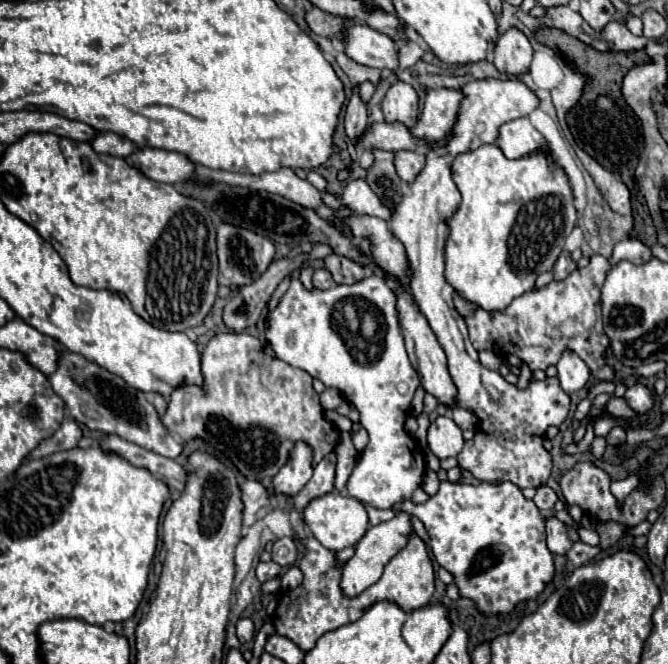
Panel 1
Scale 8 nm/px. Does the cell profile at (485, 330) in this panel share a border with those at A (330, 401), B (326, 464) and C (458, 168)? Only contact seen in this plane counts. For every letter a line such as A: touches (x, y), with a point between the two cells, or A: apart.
A: apart
B: apart
C: touches (487, 309)

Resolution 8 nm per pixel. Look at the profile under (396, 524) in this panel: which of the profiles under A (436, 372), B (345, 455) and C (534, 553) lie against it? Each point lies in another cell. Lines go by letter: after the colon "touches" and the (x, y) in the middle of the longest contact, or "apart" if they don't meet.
A: apart
B: apart
C: touches (405, 511)

